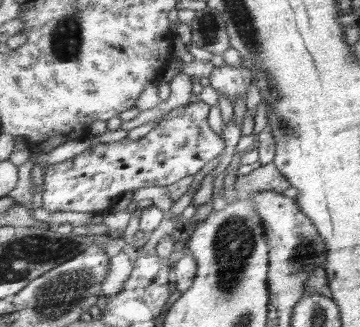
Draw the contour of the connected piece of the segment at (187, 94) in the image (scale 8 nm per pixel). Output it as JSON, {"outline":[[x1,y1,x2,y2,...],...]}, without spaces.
{"outline":[[183,67,180,68,181,71,170,81,171,94,169,97,153,109,140,112,132,120,122,122,122,129,129,131,133,127,139,127,151,121,161,121,170,111,190,103,193,97,193,81,191,81,191,76,183,71]]}

